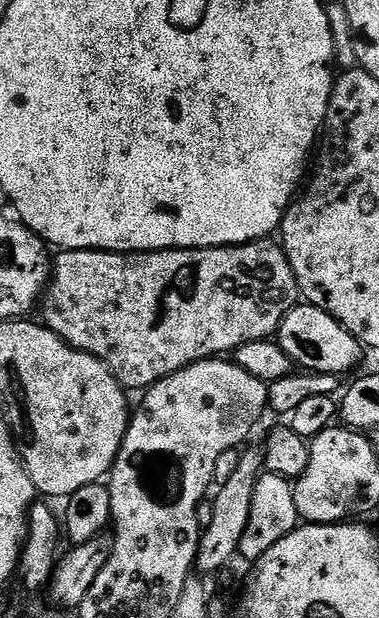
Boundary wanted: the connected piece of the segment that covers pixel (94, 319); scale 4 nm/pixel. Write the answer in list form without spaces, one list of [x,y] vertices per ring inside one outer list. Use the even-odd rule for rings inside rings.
[[[259,240],[257,242],[245,242],[242,246],[213,246],[210,250],[155,250],[153,252],[147,252],[144,254],[111,254],[104,250],[64,250],[61,251],[57,256],[58,259],[53,259],[52,262],[52,273],[48,278],[48,285],[40,299],[40,310],[42,306],[42,318],[40,317],[41,325],[47,326],[52,333],[56,336],[60,336],[66,341],[69,346],[73,346],[76,350],[83,350],[86,354],[91,354],[94,358],[99,358],[104,365],[110,369],[112,376],[120,385],[123,386],[127,391],[137,392],[145,391],[147,388],[154,385],[154,383],[161,380],[161,378],[167,378],[169,374],[174,374],[177,370],[182,370],[186,366],[191,366],[193,362],[204,362],[207,360],[217,359],[219,356],[229,355],[231,352],[237,350],[240,344],[248,344],[249,342],[255,342],[261,338],[269,339],[271,335],[277,331],[278,326],[284,320],[284,316],[296,305],[300,298],[300,291],[298,289],[298,281],[296,276],[292,272],[290,267],[290,261],[286,259],[286,251],[282,249],[281,245],[275,244],[270,240]]]

